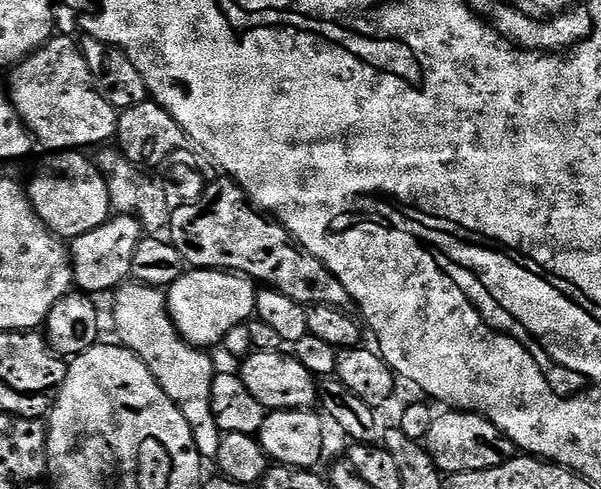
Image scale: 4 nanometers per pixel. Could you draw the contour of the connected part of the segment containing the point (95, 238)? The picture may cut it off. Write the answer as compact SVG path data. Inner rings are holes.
M113 214L98 229L90 229L90 233L71 240L70 266L75 286L84 293L115 292L132 274L134 249L141 238L142 228L137 219L129 215Z

